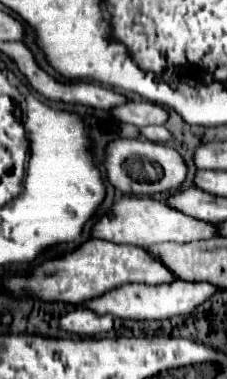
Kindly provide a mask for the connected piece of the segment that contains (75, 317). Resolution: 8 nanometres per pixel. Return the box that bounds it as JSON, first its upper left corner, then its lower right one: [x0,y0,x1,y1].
[59,307,113,337]

